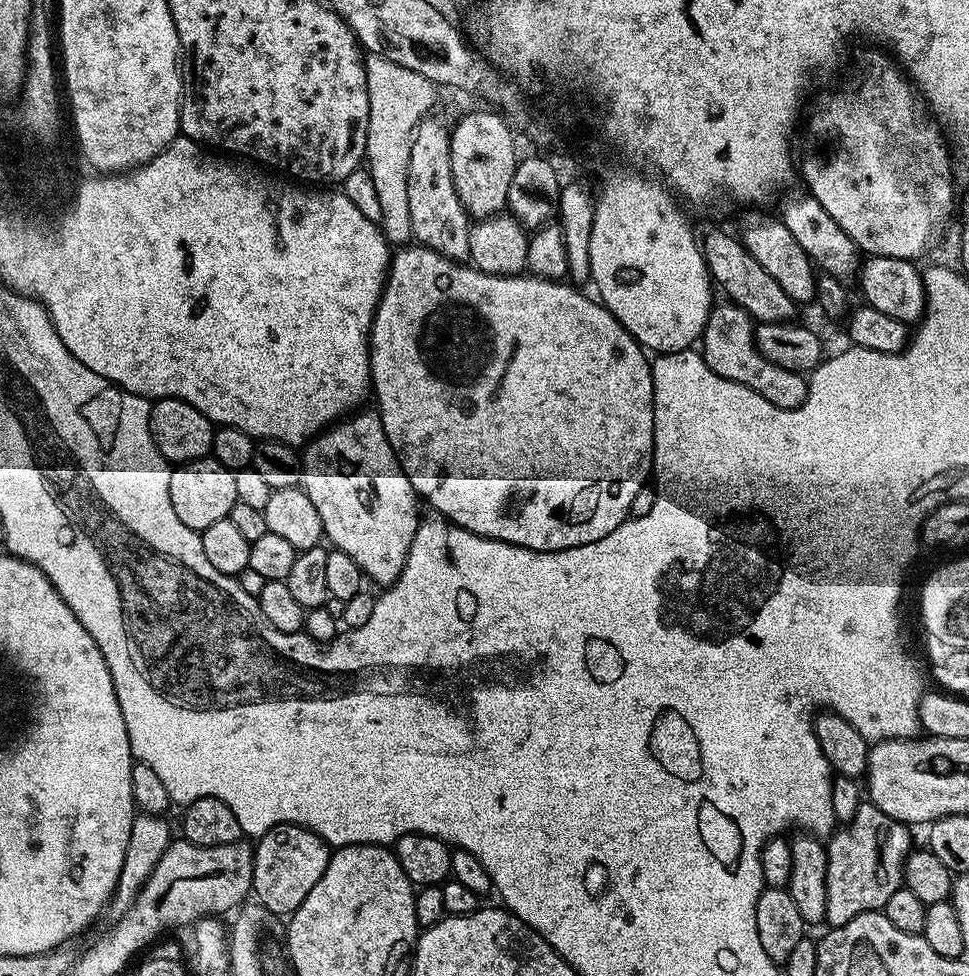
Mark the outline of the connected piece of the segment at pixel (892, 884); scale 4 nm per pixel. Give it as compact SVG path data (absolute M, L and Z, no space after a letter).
M861 802L858 814L847 821L839 830L827 837L828 861L826 862L826 914L825 921L832 928L840 928L863 912L878 912L886 906L886 898L894 894L902 886L904 878L904 862L908 858L909 829L905 825L892 820L878 806L870 802Z

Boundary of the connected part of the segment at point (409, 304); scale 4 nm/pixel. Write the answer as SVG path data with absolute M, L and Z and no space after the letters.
M404 246L391 257L388 266L388 275L384 281L384 291L380 293L380 301L376 307L376 313L372 319L372 335L368 338L368 357L370 358L370 370L372 371L371 391L376 396L375 407L380 414L380 421L386 430L386 438L406 474L410 478L410 486L415 490L417 497L429 504L433 513L439 514L459 528L470 530L479 536L485 536L491 540L501 540L514 546L529 548L535 552L557 552L574 546L586 546L590 542L598 542L606 538L618 525L624 523L630 516L630 502L634 502L634 494L642 490L649 483L652 472L652 451L654 450L654 390L652 389L652 366L645 349L640 343L626 331L614 318L609 308L604 307L599 299L591 300L583 296L579 287L568 282L558 280L539 280L531 274L518 276L495 276L485 272L477 272L475 268L459 260L451 260L442 254L438 254L429 248L419 246Z

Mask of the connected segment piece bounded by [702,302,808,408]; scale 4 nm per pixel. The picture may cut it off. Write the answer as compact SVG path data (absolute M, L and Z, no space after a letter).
M731 302L717 303L708 314L704 323L702 337L702 355L706 366L714 370L722 378L730 378L730 382L738 382L766 398L766 402L774 402L779 408L797 408L804 403L808 393L807 379L801 373L791 372L774 362L770 362L756 349L754 321L746 310Z

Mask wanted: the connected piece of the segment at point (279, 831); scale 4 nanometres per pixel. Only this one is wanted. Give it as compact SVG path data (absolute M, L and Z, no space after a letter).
M300 824L274 826L266 835L259 837L254 844L252 853L252 892L255 899L273 917L291 917L292 913L298 910L298 906L302 906L302 902L306 902L306 894L310 894L310 890L314 890L318 878L322 878L322 874L328 865L329 855L330 845L317 832L303 828Z

